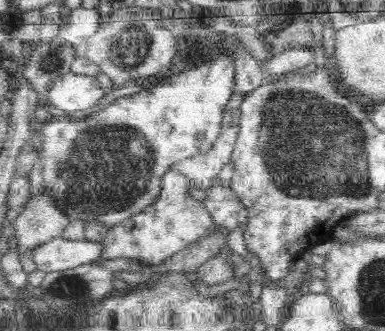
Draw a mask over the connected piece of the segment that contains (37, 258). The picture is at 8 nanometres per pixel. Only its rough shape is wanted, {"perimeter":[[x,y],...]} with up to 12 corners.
{"perimeter":[[54,238],[30,257],[46,273],[102,260],[102,243]]}

